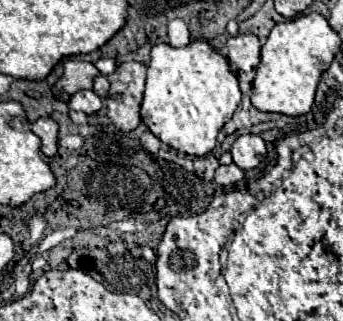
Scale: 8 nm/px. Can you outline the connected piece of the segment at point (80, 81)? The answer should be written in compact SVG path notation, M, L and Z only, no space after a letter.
M68 60L68 62L64 62L64 74L52 92L58 100L66 102L80 88L92 88L92 82L96 76L100 76L100 72L92 62Z

